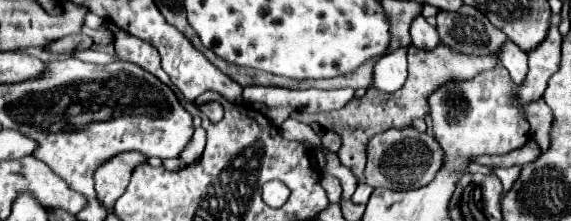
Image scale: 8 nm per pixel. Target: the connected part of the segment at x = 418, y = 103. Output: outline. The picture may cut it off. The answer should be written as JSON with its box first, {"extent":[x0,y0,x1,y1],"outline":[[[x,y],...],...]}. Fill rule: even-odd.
{"extent":[323,45,497,145],"outline":[[[411,45],[407,59],[409,59],[409,77],[405,85],[399,91],[395,91],[395,95],[387,95],[371,87],[367,89],[365,97],[349,101],[343,109],[323,113],[323,127],[333,129],[339,137],[343,137],[343,145],[365,145],[365,141],[375,133],[387,131],[391,127],[405,129],[411,127],[413,119],[425,119],[431,111],[429,97],[441,85],[455,81],[471,81],[479,73],[489,71],[497,65],[495,57],[463,57],[461,53],[451,53],[451,49],[447,49],[445,45],[439,45],[431,51],[423,51]]]}

